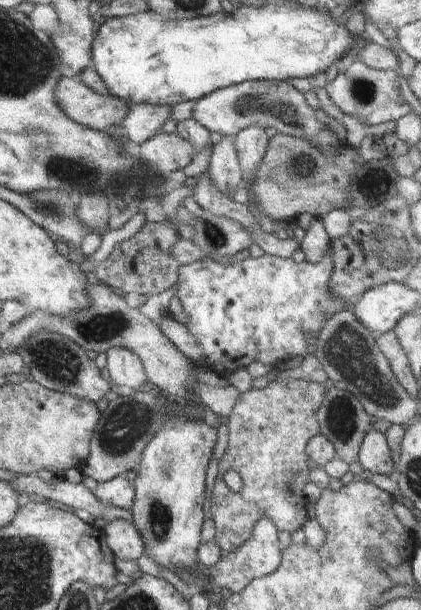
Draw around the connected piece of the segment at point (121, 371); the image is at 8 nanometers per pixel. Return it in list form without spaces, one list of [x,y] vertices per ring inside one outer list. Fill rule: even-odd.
[[[111,347],[106,350],[111,384],[122,386],[124,390],[133,391],[142,388],[146,382],[146,374],[142,360],[127,347]]]

